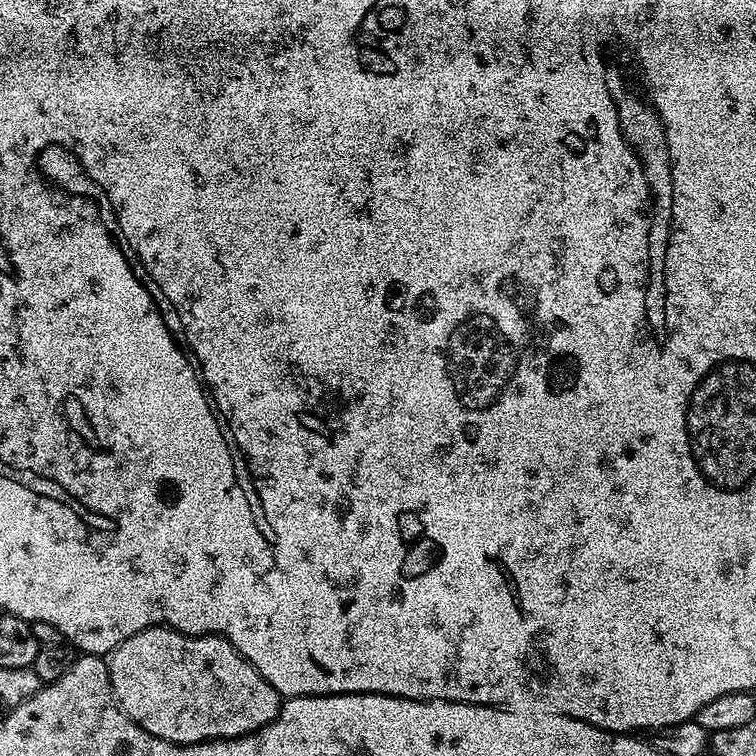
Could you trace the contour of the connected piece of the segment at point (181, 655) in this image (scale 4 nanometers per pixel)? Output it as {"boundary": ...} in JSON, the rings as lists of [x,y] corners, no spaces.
{"boundary":[[[163,626],[147,628],[138,634],[134,634],[134,638],[126,638],[126,642],[122,642],[111,652],[107,657],[107,661],[112,696],[115,698],[117,706],[135,724],[142,726],[142,730],[146,730],[146,734],[154,734],[154,738],[162,738],[166,742],[174,742],[175,744],[204,744],[207,740],[232,740],[236,736],[245,736],[262,726],[266,726],[280,713],[282,703],[280,692],[274,690],[274,686],[270,686],[270,682],[266,682],[266,678],[262,678],[260,671],[229,640],[225,640],[223,636],[188,636],[185,632],[176,632],[172,628]]]}

